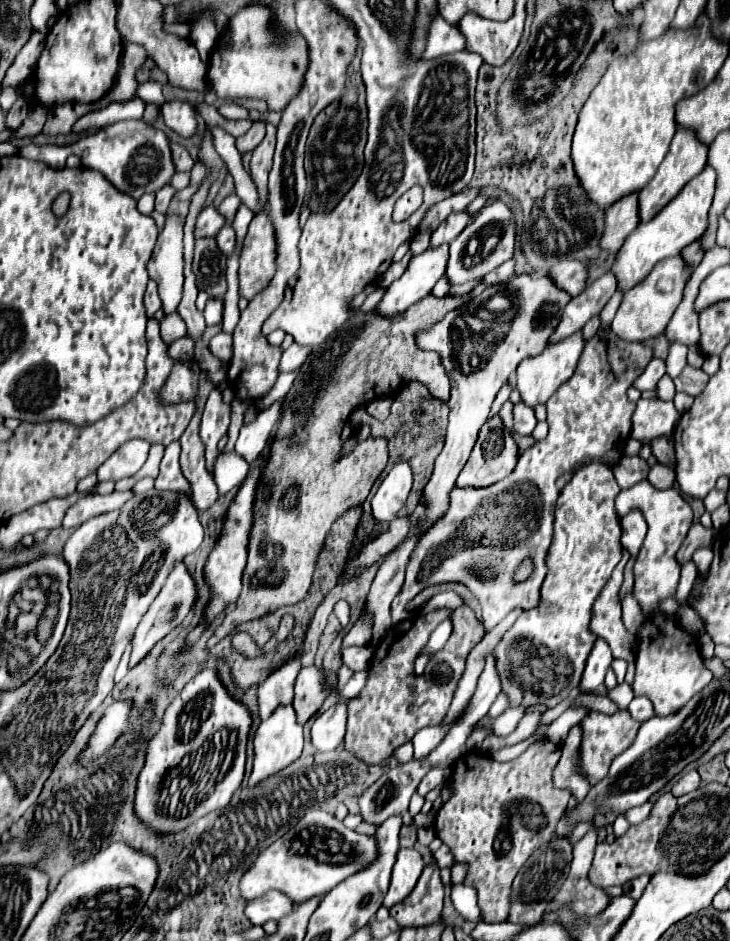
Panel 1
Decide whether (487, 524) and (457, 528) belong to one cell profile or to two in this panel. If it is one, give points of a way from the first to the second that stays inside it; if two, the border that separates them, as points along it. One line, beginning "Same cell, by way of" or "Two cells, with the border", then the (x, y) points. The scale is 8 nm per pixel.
Same cell, by way of (472, 532)

